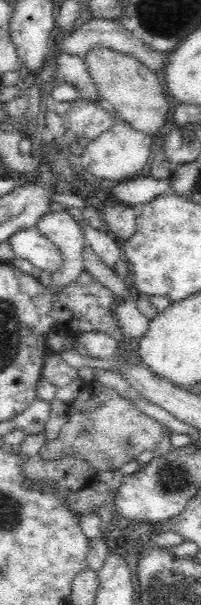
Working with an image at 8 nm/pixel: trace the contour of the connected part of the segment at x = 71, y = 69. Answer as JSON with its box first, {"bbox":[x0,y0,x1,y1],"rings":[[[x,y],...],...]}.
{"bbox":[53,52,101,101],"rings":[[[61,52],[55,55],[53,61],[56,62],[54,77],[58,82],[74,84],[82,99],[101,101],[83,58]]]}

